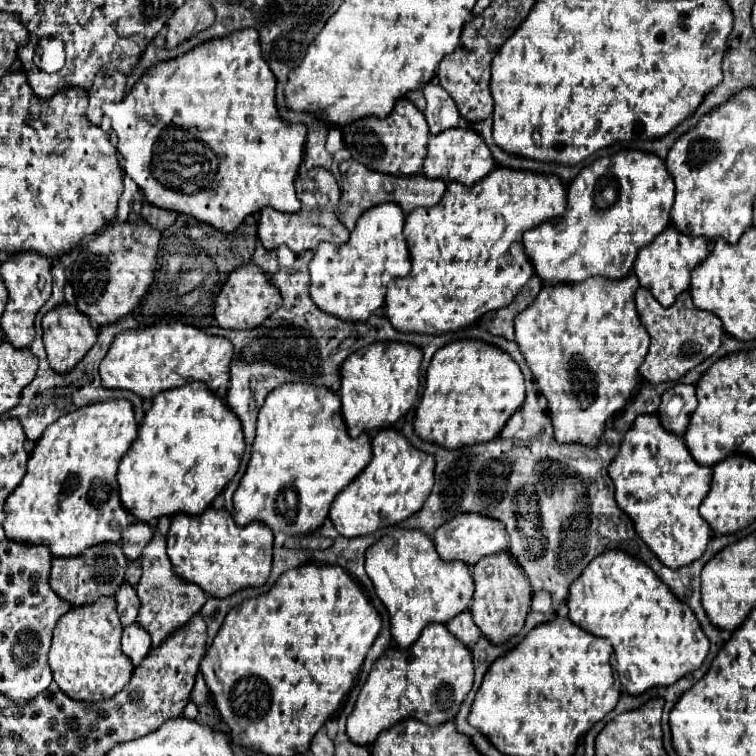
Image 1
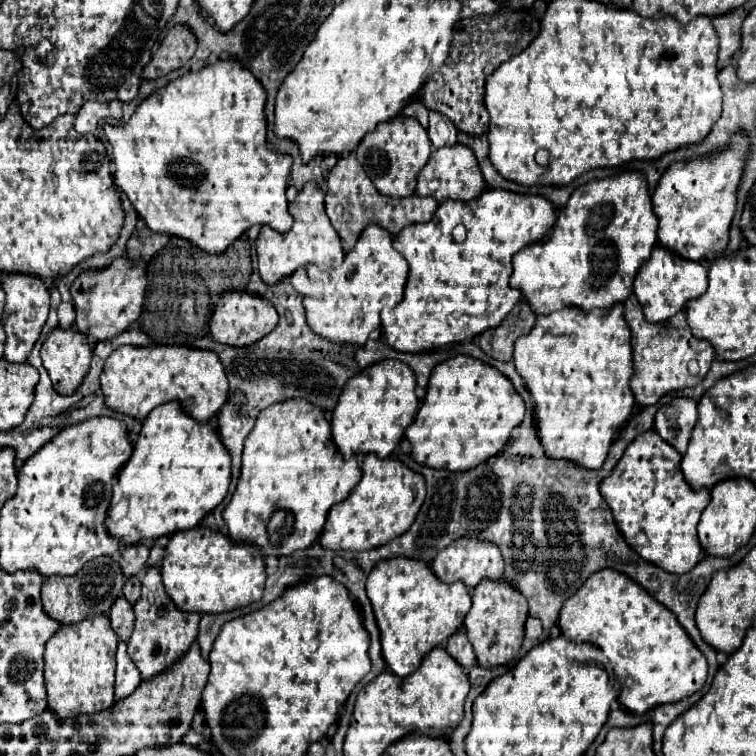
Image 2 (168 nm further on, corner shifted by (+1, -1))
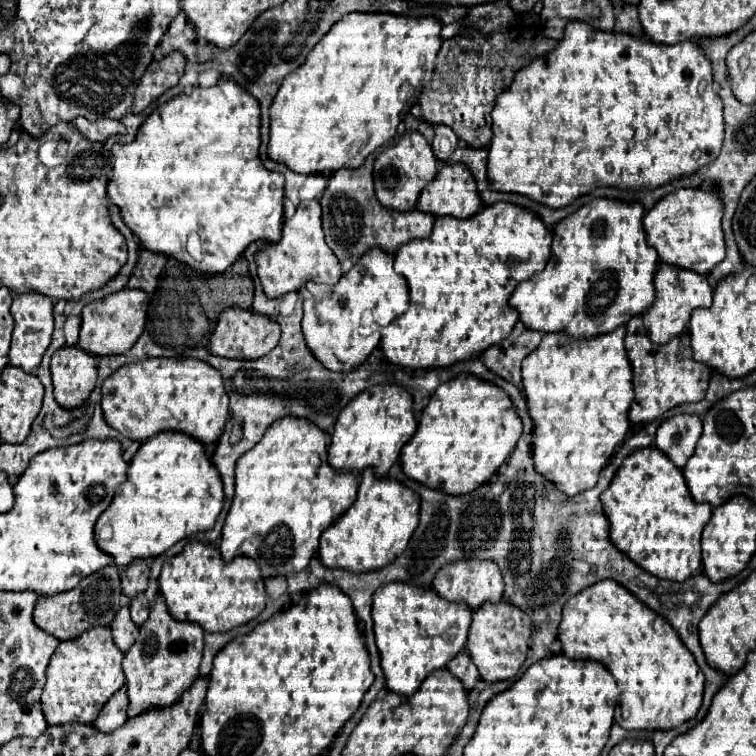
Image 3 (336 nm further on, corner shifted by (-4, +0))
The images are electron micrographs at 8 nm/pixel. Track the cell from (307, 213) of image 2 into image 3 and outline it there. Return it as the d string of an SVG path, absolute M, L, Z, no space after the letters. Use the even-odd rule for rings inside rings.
M314 199L308 205L300 205L294 217L284 221L282 239L278 243L268 243L262 251L256 253L258 277L262 289L268 297L286 295L288 291L298 291L306 281L318 283L336 283L342 277L342 267L334 251L328 247L322 231L322 207Z

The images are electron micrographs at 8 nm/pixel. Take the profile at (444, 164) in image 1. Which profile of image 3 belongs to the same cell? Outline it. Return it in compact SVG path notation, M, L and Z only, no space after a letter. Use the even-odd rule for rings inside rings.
M444 163L444 167L436 173L436 177L422 189L418 205L416 205L416 209L434 213L436 217L454 215L458 219L466 219L474 215L476 211L480 211L480 207L482 207L482 199L476 189L476 179L464 163Z

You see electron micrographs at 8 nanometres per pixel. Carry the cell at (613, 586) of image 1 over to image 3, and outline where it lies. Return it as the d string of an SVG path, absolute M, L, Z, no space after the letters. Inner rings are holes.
M614 579L598 581L568 599L568 603L564 605L558 639L562 643L564 655L572 659L600 661L614 675L620 693L614 723L622 725L624 729L672 729L692 719L702 705L704 673L696 665L694 655L688 653L688 647L684 647L682 639L676 635L676 629L668 625L662 615L640 603L640 599L636 599Z

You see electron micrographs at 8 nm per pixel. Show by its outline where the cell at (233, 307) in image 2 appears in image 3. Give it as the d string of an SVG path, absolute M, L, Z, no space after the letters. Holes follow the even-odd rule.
M228 307L220 313L216 329L210 337L210 351L214 355L224 355L232 359L258 359L270 353L280 339L280 325L266 315L256 315L252 309Z

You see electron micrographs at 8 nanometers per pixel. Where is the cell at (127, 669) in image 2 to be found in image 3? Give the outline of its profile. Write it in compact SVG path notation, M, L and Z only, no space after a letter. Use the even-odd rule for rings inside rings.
M124 685L122 689L118 689L110 699L108 703L104 705L104 709L100 711L98 719L94 721L94 725L108 733L108 731L114 731L116 727L120 727L126 719L128 719L128 687Z

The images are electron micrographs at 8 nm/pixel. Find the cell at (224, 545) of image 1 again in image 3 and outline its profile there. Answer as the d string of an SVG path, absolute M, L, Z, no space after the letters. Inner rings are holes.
M190 541L182 549L182 553L174 555L172 559L166 559L158 581L160 581L160 593L164 595L172 617L178 621L194 621L202 625L204 631L228 631L236 625L242 625L258 617L266 605L266 589L264 589L264 579L260 575L260 567L250 557L236 557L230 563L226 563L216 547L202 541Z

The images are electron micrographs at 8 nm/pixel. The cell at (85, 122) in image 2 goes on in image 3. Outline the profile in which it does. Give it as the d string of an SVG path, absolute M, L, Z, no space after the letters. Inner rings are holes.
M78 117L74 121L74 125L90 141L106 141L110 135L124 133L126 131L124 123L118 121L118 119L96 119L96 121L88 121L86 117Z

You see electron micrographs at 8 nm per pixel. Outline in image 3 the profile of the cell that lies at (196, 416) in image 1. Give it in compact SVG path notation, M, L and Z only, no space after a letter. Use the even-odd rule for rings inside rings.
M164 431L146 439L128 467L128 479L118 487L110 507L96 521L96 543L116 559L118 567L126 567L136 557L156 557L170 549L176 541L212 529L216 517L224 507L224 485L216 465L206 453L206 447L190 435L178 431Z

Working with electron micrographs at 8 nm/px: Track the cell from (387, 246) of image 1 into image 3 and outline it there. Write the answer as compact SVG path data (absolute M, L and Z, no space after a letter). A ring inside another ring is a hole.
M372 247L364 257L358 259L358 263L342 275L342 279L336 285L326 283L306 283L306 297L304 297L304 319L302 319L302 331L306 337L306 343L310 351L324 363L324 367L332 371L350 371L352 365L362 363L372 349L380 341L380 329L388 325L396 315L402 315L410 305L410 293L406 279L394 271L394 257L390 253L384 253L380 247Z

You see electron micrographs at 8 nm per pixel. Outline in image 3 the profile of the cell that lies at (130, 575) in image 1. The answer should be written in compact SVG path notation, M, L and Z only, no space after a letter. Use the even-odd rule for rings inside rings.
M144 593L136 595L130 603L130 611L132 611L132 619L136 625L142 625L148 619L148 597Z

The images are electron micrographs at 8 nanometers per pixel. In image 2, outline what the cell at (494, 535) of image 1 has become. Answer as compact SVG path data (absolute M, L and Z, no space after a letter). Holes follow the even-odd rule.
M455 540L435 556L431 568L441 582L463 582L467 588L475 588L485 578L503 578L503 558L499 548L479 540Z

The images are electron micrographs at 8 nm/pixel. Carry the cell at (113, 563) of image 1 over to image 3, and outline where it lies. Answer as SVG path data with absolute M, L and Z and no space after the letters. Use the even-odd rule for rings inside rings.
M108 565L88 577L82 579L78 587L72 591L56 593L56 595L40 595L36 609L34 609L34 621L40 629L56 635L60 641L74 639L82 631L96 627L96 625L110 625L116 611L126 603L126 597L120 587L120 569L116 565Z

